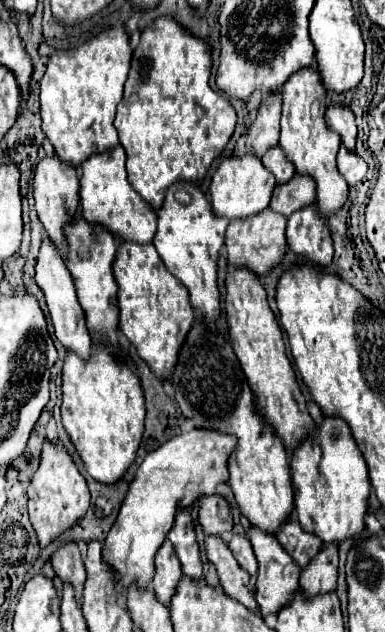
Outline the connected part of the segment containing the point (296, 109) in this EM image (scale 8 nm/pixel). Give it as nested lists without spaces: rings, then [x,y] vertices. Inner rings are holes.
[[[301,68],[297,70],[281,88],[283,98],[283,114],[281,114],[281,140],[285,154],[295,164],[295,170],[301,174],[309,174],[317,182],[317,210],[323,218],[329,218],[337,212],[349,194],[349,186],[345,178],[339,174],[335,156],[341,146],[337,132],[329,130],[325,124],[325,108],[327,108],[327,88],[321,82],[317,68]]]

